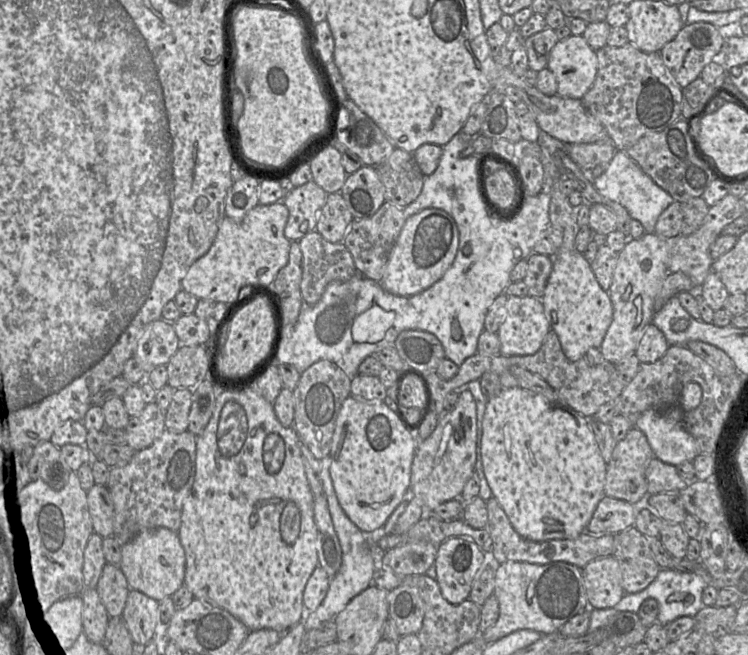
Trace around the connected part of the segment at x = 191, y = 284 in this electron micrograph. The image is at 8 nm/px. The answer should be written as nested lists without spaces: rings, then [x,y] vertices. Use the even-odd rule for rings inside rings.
[[[283,201],[269,205],[258,204],[251,209],[240,221],[225,217],[220,225],[214,243],[209,251],[196,260],[182,280],[182,290],[195,295],[197,298],[210,299],[215,302],[235,302],[244,293],[256,287],[271,287],[278,272],[289,260],[290,241],[284,234],[289,217],[289,210]]]

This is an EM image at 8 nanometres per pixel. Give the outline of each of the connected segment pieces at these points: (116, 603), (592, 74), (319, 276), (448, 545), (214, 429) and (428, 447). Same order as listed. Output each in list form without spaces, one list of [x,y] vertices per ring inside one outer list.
[[[105,564],[96,589],[110,618],[121,617],[130,587],[119,565]]]
[[[570,35],[555,44],[546,68],[555,75],[559,96],[581,100],[595,81],[597,66],[596,51],[582,35]]]
[[[313,231],[302,237],[298,243],[302,251],[302,279],[300,289],[306,305],[316,304],[331,282],[347,281],[358,275],[353,257],[342,242],[329,242],[320,233]]]
[[[452,537],[437,548],[433,567],[428,574],[439,584],[443,597],[452,604],[460,604],[469,598],[469,594],[484,562],[486,553],[469,537]]]
[[[257,391],[221,392],[216,398],[213,414],[203,430],[196,436],[195,479],[184,502],[181,525],[177,532],[185,552],[184,585],[197,598],[209,605],[227,610],[250,631],[273,629],[285,633],[303,621],[306,610],[303,592],[313,571],[318,567],[317,531],[314,522],[314,496],[309,487],[300,450],[300,441],[292,427],[284,427],[276,417],[273,405]]]
[[[466,389],[459,394],[455,408],[439,420],[433,433],[425,440],[419,440],[411,466],[409,495],[422,500],[424,515],[433,515],[440,504],[460,498],[465,484],[474,475],[477,460],[477,432],[476,402],[472,393]]]

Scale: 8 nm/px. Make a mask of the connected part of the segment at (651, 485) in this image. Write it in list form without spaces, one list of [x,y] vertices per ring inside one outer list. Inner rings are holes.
[[[653,458],[646,469],[647,495],[654,495],[661,492],[679,493],[689,485],[683,479],[677,467],[664,463],[657,458]]]

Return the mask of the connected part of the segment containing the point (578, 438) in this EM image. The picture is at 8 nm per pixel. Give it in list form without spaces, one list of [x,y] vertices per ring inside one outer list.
[[[520,387],[503,389],[497,396],[488,399],[481,424],[479,450],[482,468],[493,497],[505,511],[511,525],[523,538],[531,541],[553,539],[574,539],[586,531],[598,503],[605,497],[604,485],[607,463],[603,459],[594,434],[589,426],[588,418],[559,401],[551,401],[547,397]]]

